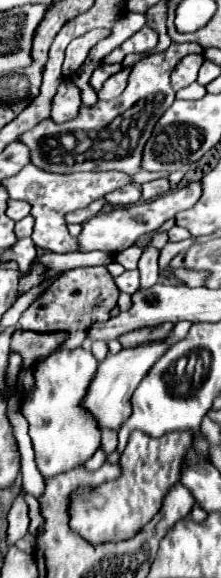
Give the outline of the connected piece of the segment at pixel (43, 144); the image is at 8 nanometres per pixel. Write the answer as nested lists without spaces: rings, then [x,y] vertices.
[[[170,44],[164,52],[146,54],[134,64],[126,90],[114,102],[96,102],[94,106],[80,104],[78,116],[56,124],[52,118],[40,120],[32,130],[20,134],[20,142],[30,148],[30,162],[46,172],[68,174],[84,170],[118,170],[124,174],[140,172],[140,154],[152,134],[158,118],[172,106],[174,90],[170,86],[170,72],[186,54],[202,54],[200,44]]]

